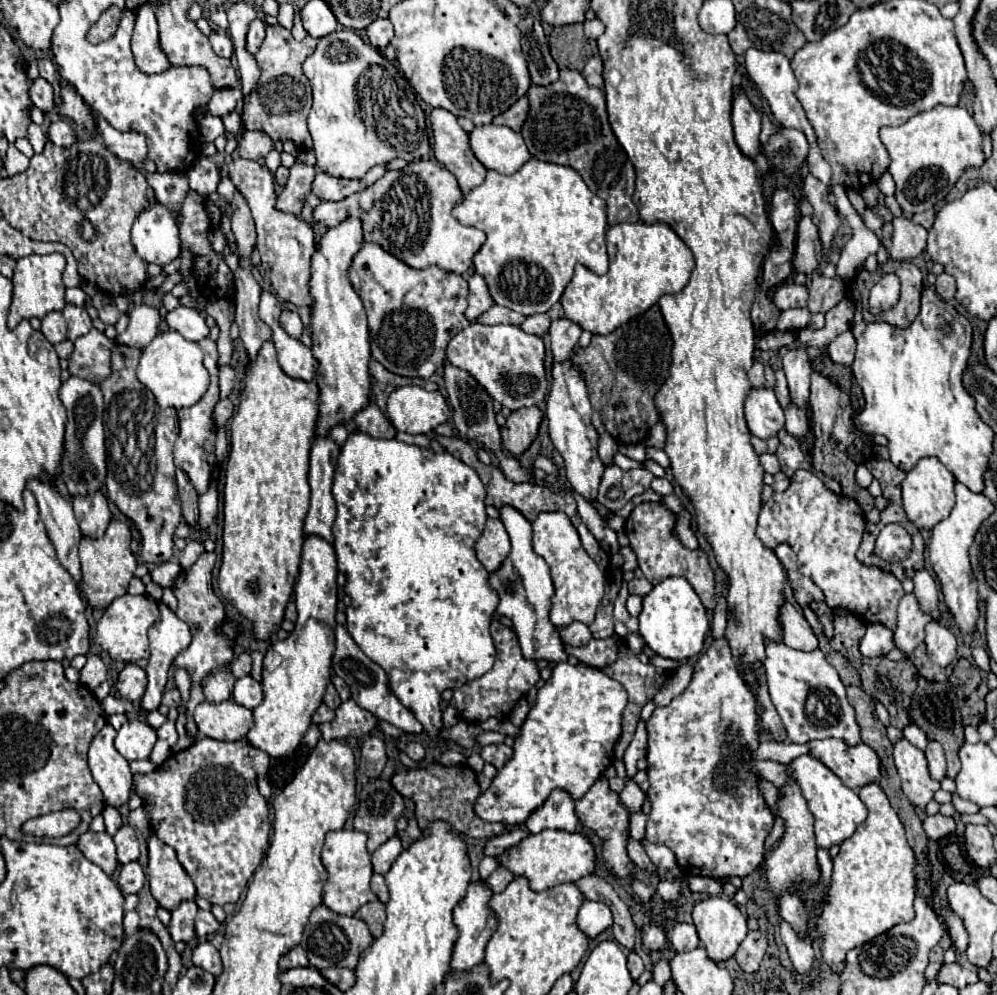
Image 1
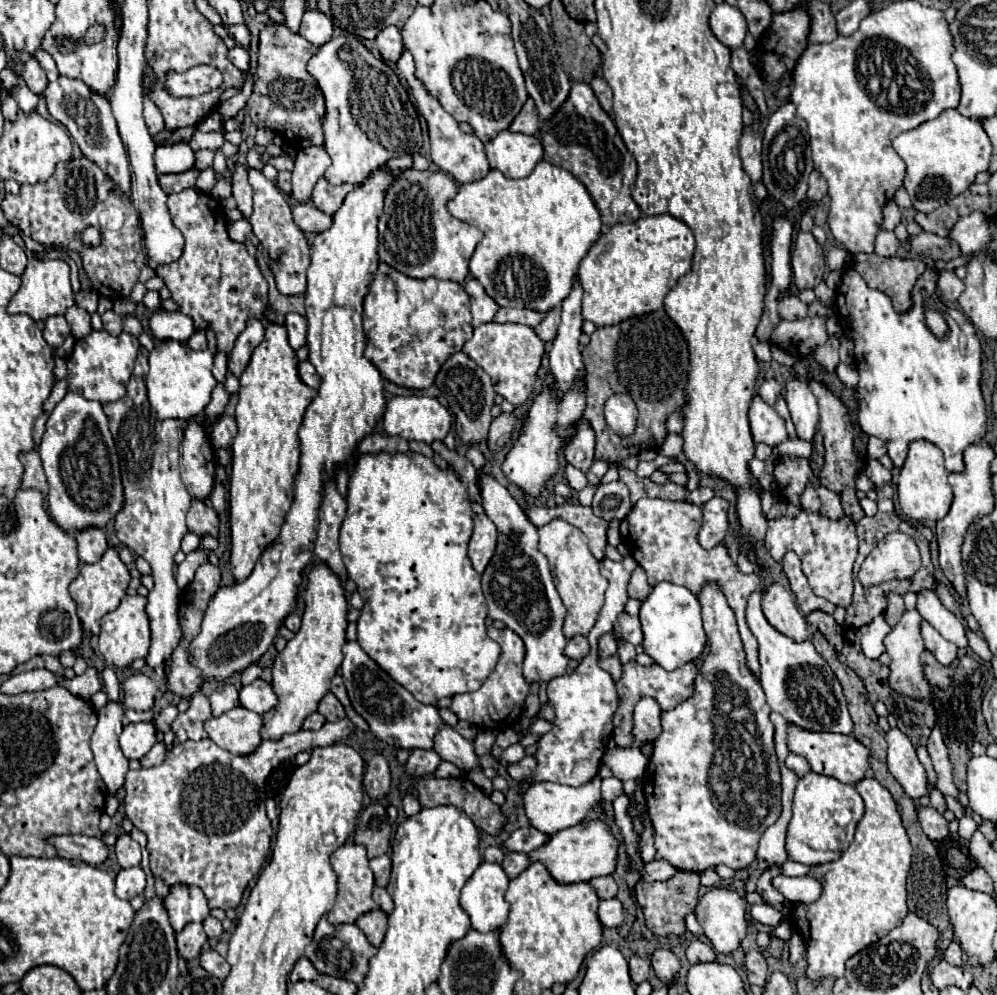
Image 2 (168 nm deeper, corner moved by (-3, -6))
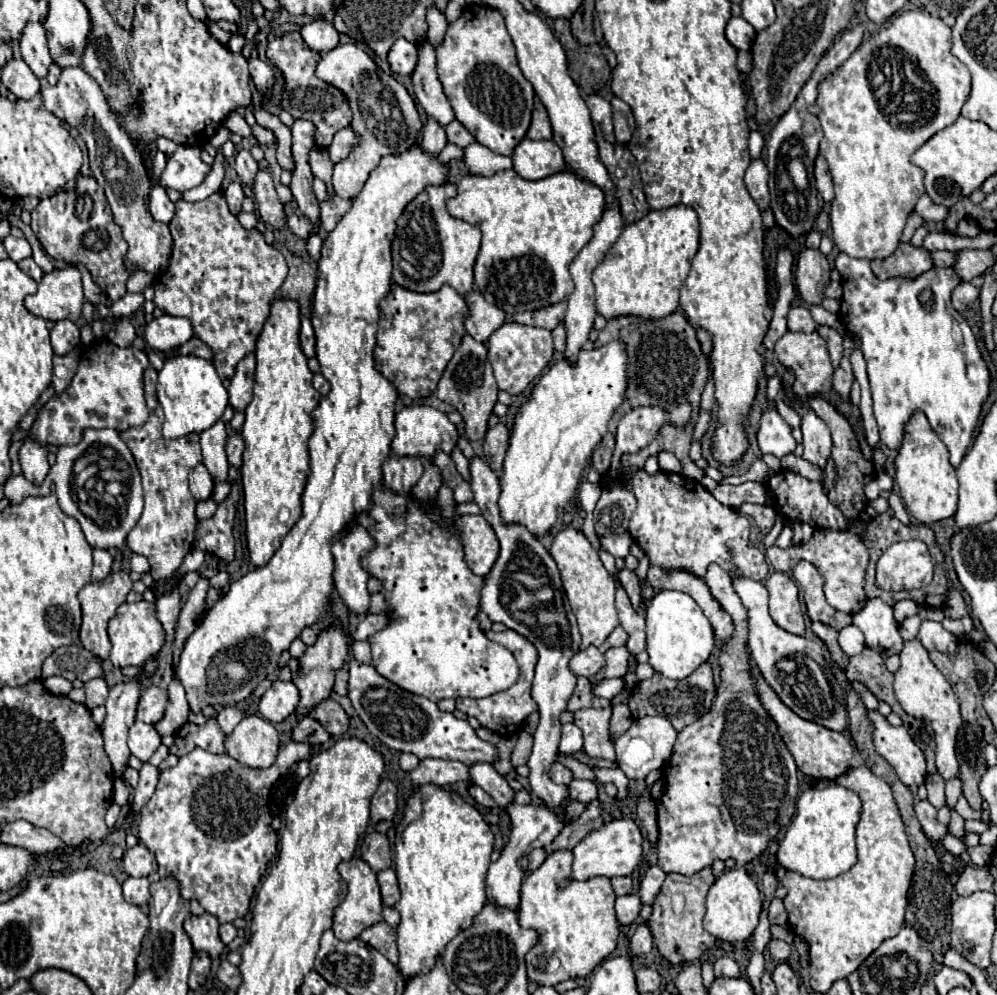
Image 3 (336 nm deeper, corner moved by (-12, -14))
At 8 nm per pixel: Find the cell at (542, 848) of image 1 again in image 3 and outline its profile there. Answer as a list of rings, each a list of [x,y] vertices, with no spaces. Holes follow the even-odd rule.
[[[612,820],[602,824],[598,830],[592,830],[582,842],[578,842],[572,850],[574,864],[570,880],[584,882],[596,876],[632,876],[632,872],[642,862],[642,834],[632,820]]]

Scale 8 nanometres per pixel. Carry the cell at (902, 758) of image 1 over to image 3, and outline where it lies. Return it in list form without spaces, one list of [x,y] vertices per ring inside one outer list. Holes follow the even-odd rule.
[[[868,710],[868,716],[874,724],[876,752],[888,760],[902,784],[906,784],[908,788],[922,786],[926,778],[926,760],[908,730],[904,726],[890,726],[878,712]]]

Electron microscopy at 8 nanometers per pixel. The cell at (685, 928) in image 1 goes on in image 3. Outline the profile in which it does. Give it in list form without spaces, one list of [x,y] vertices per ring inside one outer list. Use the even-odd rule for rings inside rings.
[[[722,956],[722,958],[716,958],[714,960],[714,976],[730,976],[730,978],[738,978],[740,972],[738,972],[738,964],[728,958],[728,956]]]

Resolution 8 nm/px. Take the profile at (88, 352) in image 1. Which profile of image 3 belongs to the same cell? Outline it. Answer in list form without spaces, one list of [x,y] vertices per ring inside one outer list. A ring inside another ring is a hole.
[[[100,340],[94,344],[86,358],[80,360],[78,370],[72,378],[72,384],[58,396],[48,400],[48,404],[40,410],[38,420],[32,426],[30,436],[24,440],[20,448],[20,464],[22,474],[34,486],[40,486],[48,476],[48,460],[46,450],[40,444],[68,444],[80,442],[80,434],[84,428],[114,428],[118,432],[130,426],[142,426],[148,418],[148,408],[144,402],[144,384],[142,374],[148,368],[148,356],[136,348],[116,348],[116,344],[108,340]]]

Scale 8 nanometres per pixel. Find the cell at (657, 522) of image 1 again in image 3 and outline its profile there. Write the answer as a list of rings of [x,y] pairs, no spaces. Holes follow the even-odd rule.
[[[616,454],[612,470],[604,478],[604,486],[622,486],[634,492],[638,506],[630,520],[628,532],[650,558],[650,566],[658,566],[664,572],[684,570],[704,578],[710,564],[720,564],[720,568],[724,568],[732,578],[748,576],[756,582],[766,580],[768,564],[764,554],[758,548],[748,546],[748,520],[736,510],[720,504],[700,482],[682,474],[666,472],[648,476],[644,470],[636,472],[634,478],[622,480],[620,458]]]

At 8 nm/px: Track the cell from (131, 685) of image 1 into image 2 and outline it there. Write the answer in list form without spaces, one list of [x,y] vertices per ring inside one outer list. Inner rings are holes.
[[[133,674],[123,682],[123,704],[129,710],[151,710],[157,686],[145,674]]]

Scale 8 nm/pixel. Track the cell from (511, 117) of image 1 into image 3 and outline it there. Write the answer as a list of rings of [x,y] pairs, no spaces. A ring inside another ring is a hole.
[[[538,98],[534,104],[534,112],[532,112],[532,124],[530,124],[530,130],[526,136],[530,140],[550,140],[552,138],[552,128],[550,128],[546,108],[542,106],[542,102]]]

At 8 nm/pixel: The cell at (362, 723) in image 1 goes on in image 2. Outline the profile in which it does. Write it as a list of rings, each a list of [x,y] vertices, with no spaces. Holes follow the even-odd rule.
[[[343,718],[335,724],[327,722],[321,730],[299,730],[285,734],[279,740],[263,740],[263,744],[249,756],[233,756],[225,748],[219,748],[213,740],[203,738],[199,742],[187,740],[173,746],[165,762],[155,768],[129,770],[125,776],[125,814],[135,828],[145,832],[147,850],[151,858],[153,876],[161,878],[167,886],[197,886],[209,900],[209,908],[237,908],[249,880],[259,872],[263,860],[271,852],[271,822],[265,816],[265,780],[269,772],[285,758],[299,752],[311,752],[311,748],[327,746],[343,740],[355,730],[355,726]]]

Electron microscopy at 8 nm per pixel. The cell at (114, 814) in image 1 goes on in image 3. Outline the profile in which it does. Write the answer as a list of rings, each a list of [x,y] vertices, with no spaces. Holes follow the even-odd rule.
[[[116,778],[113,786],[113,802],[116,802],[118,806],[126,806],[128,798],[130,798],[130,788],[126,786],[124,780]]]

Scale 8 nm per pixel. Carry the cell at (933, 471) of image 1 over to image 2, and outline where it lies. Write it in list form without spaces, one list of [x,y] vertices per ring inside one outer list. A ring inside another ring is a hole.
[[[913,440],[909,444],[907,460],[901,466],[897,480],[897,498],[901,512],[909,520],[916,520],[942,494],[947,482],[947,474],[949,472],[945,470],[943,464],[943,452],[929,440]]]

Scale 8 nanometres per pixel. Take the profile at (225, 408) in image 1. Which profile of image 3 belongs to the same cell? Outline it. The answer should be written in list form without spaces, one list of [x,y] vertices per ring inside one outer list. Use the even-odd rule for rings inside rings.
[[[236,432],[236,434],[232,434],[232,436],[228,438],[228,442],[226,442],[228,462],[230,462],[232,466],[240,468],[240,464],[242,464],[242,452],[244,452],[244,440],[242,440],[242,436]]]

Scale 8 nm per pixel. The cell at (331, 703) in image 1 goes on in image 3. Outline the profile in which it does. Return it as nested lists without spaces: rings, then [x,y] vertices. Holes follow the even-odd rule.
[[[332,698],[322,700],[322,702],[314,708],[312,716],[314,716],[314,718],[326,728],[326,732],[332,734],[332,736],[344,736],[344,734],[348,732],[348,722],[350,722],[350,718],[346,716],[344,708],[342,708],[336,700],[332,700]]]

